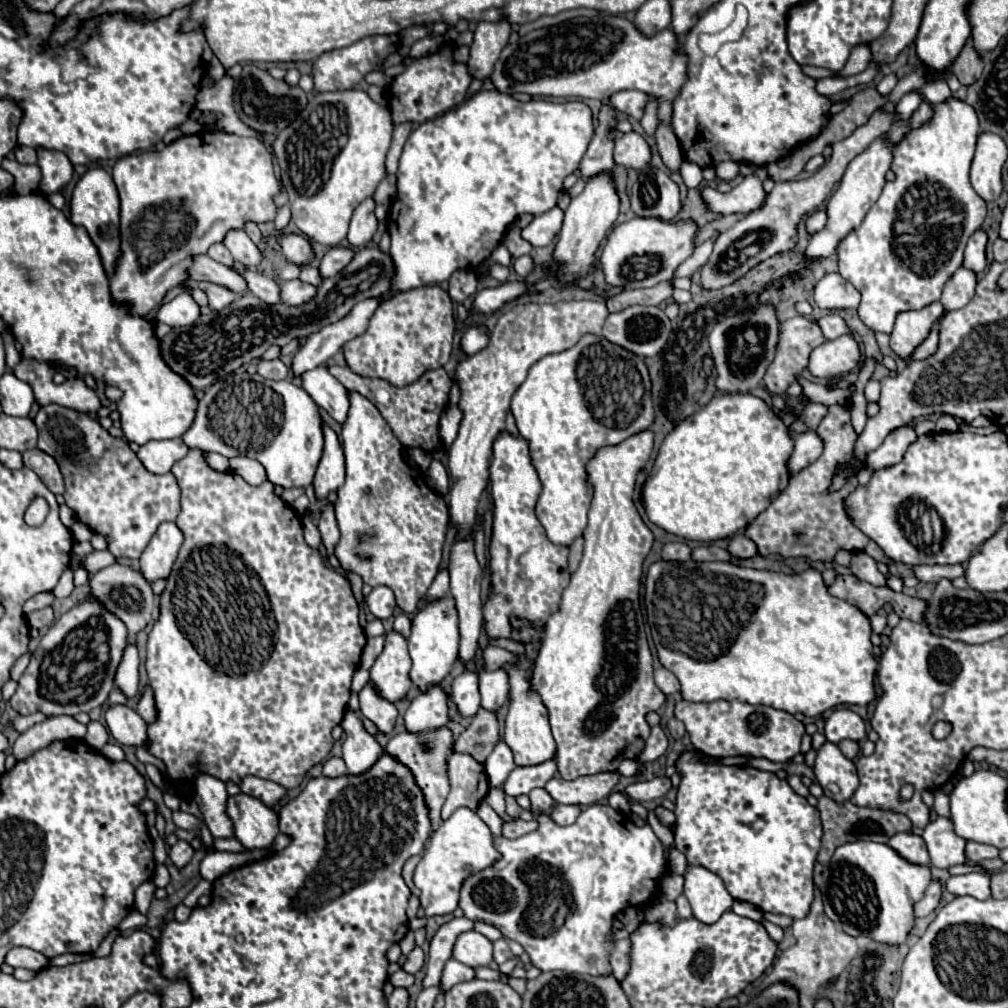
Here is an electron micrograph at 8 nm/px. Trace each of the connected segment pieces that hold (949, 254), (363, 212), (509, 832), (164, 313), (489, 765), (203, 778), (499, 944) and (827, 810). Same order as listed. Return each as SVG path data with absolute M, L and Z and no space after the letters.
M946 98L944 102L938 102L938 104L930 104L932 108L932 118L930 122L924 122L922 126L910 130L910 134L906 134L906 138L898 144L898 148L894 150L894 162L892 162L892 170L896 174L896 180L892 182L886 182L880 198L876 200L876 204L868 210L868 214L864 216L862 224L852 230L838 246L838 258L840 258L840 276L844 280L850 280L856 290L862 294L862 302L858 306L858 314L862 318L862 322L866 326L870 326L874 332L892 332L892 326L894 326L894 318L898 312L904 312L904 310L920 310L936 300L940 300L940 294L942 294L942 288L946 284L946 280L956 272L956 268L962 266L962 258L964 258L964 246L968 242L968 238L982 226L982 220L986 216L986 202L974 192L974 188L970 186L970 178L968 178L968 172L970 172L970 162L972 162L972 156L974 156L974 148L976 148L976 138L978 138L978 114L976 110L966 104L964 100L960 98Z
M366 198L356 210L354 210L354 216L350 220L350 228L348 228L348 244L352 248L358 248L358 246L364 246L372 240L372 236L376 233L376 220L374 212L376 204L372 198Z
M516 818L516 820L510 820L510 822L504 822L504 824L502 824L502 836L504 836L504 838L518 838L518 836L522 836L522 834L526 834L526 832L536 830L536 828L538 828L538 822L536 822L536 820L524 822L524 820Z
M180 294L176 296L174 300L166 302L160 306L158 314L156 314L156 320L176 328L176 326L188 326L188 324L194 324L200 316L200 308L198 304L194 302L194 298L190 294Z
M498 742L492 750L492 754L488 756L488 760L484 762L490 786L502 786L508 778L508 774L516 768L514 758L512 758L512 750L506 746L506 742Z
M196 772L192 778L194 784L194 800L198 802L204 822L212 834L212 838L230 838L234 836L232 832L232 822L226 816L226 784L210 774Z
M500 938L500 940L494 940L492 944L494 944L494 960L496 960L498 964L506 962L508 958L512 958L512 952L510 952L510 948L508 948L508 942L506 942L504 938Z
M822 796L818 800L818 812L824 826L822 846L818 852L818 862L828 864L834 850L846 842L854 840L874 840L874 842L888 842L896 832L910 832L912 822L904 814L894 814L892 810L874 810L874 808L858 808L850 800L846 802L834 802L832 798Z

